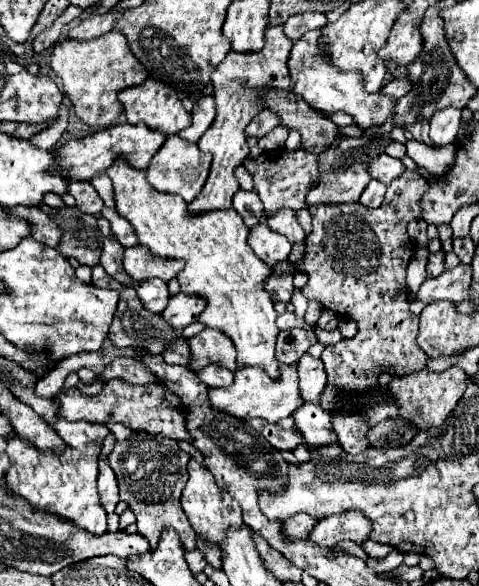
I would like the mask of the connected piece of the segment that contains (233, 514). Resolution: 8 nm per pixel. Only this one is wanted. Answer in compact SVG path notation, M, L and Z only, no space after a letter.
M190 459L188 475L190 475L190 479L186 481L186 487L182 491L182 509L184 509L192 529L198 535L202 535L206 541L218 545L224 539L228 527L240 527L242 525L240 505L228 495L228 491L224 491L216 485L210 471L204 465L196 463L196 459Z

